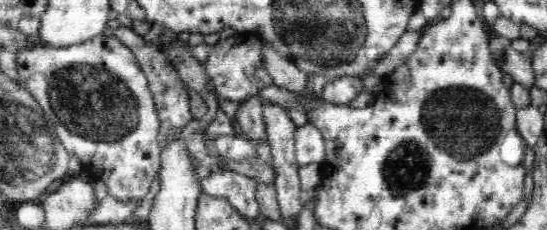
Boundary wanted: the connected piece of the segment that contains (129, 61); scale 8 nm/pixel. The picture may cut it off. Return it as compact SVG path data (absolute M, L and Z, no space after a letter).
M100 35L93 38L93 40L87 40L77 45L70 45L69 47L54 48L45 45L39 48L26 48L22 52L16 52L16 69L20 76L21 83L25 88L36 98L36 101L40 104L40 107L44 110L44 113L50 118L53 123L57 139L63 145L67 153L76 153L82 163L84 163L84 171L88 173L98 173L98 175L92 175L94 181L104 181L108 185L108 191L110 196L117 201L127 201L127 203L134 203L134 201L142 201L144 196L148 193L154 178L160 171L160 145L157 144L160 120L156 115L156 108L154 98L152 97L151 88L148 85L147 75L143 72L138 61L136 61L135 55L131 52L131 49L124 46L118 38L114 35L106 37L106 35Z

